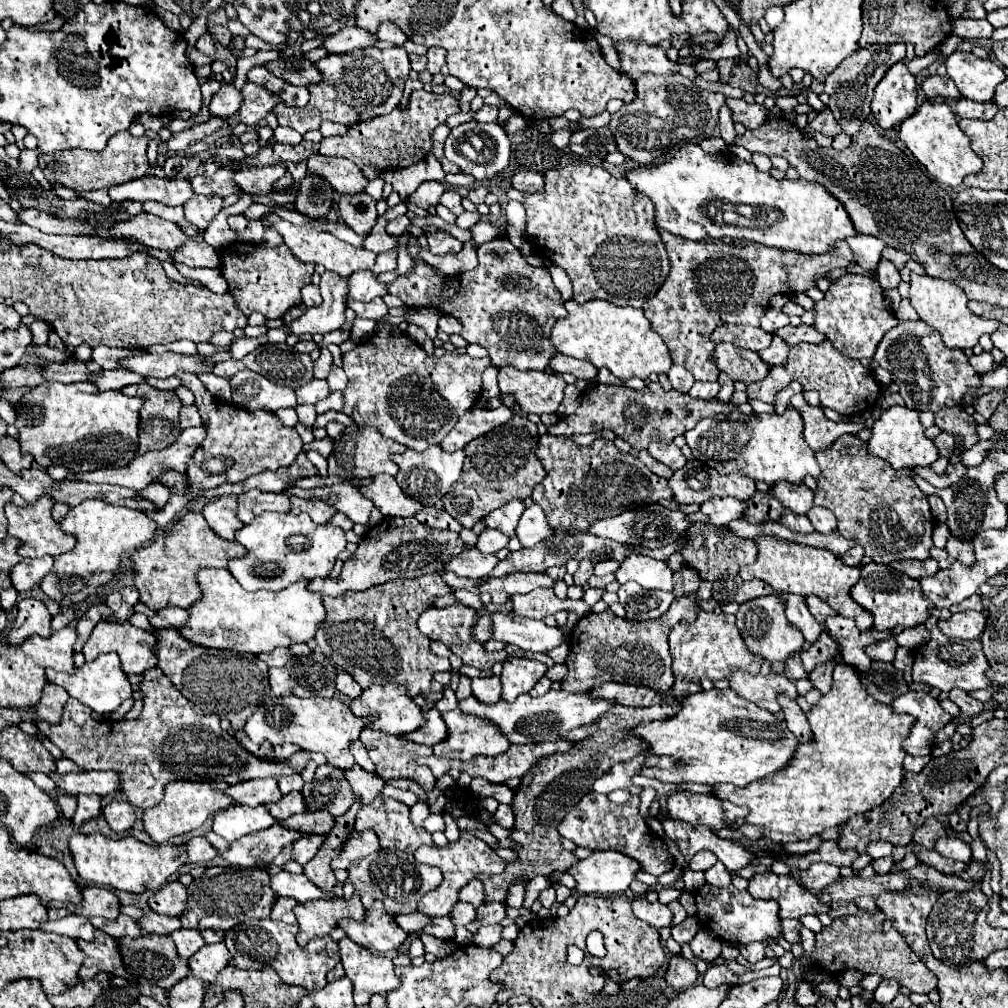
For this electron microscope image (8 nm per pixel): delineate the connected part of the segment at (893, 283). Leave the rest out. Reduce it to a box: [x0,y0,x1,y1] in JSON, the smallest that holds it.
[878,260,900,290]

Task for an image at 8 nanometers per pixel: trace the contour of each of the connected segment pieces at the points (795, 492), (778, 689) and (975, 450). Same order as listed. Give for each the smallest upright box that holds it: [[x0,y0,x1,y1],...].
[[770,486,814,514],[728,672,800,714],[961,440,994,467]]

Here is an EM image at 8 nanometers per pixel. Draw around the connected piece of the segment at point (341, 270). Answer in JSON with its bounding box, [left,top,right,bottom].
[262,214,376,278]

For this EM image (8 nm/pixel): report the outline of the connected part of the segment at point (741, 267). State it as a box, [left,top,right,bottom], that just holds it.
[642,230,856,380]

